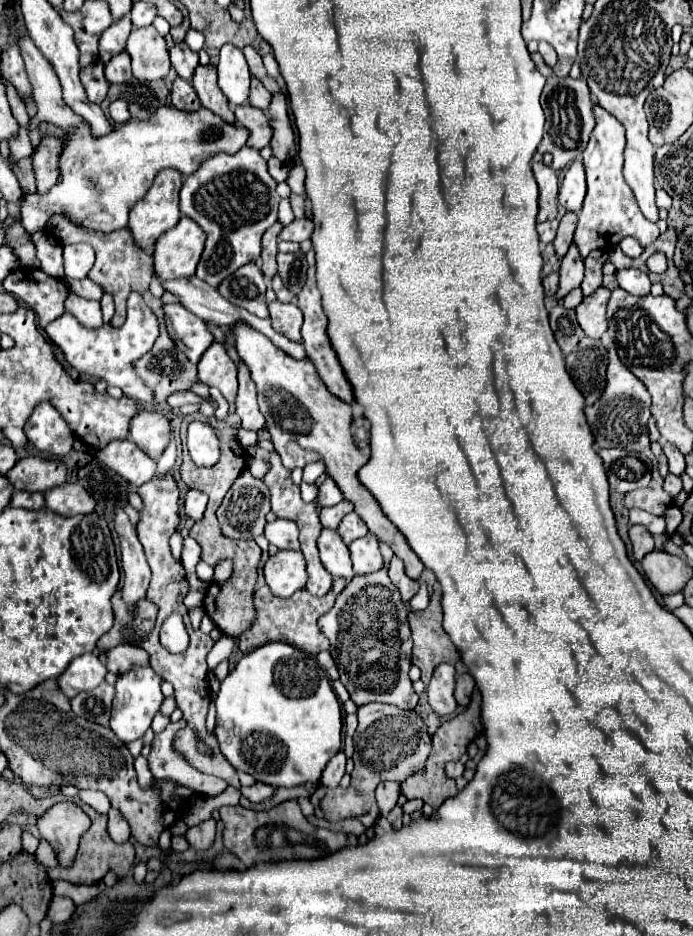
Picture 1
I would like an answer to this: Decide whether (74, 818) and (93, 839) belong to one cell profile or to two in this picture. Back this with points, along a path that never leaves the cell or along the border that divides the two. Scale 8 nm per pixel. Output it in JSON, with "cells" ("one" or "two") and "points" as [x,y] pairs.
{"cells":"two","points":[[67,869],[73,866],[79,850],[79,841],[83,833],[88,831],[91,826],[91,820],[86,810],[80,808],[73,800]]}

